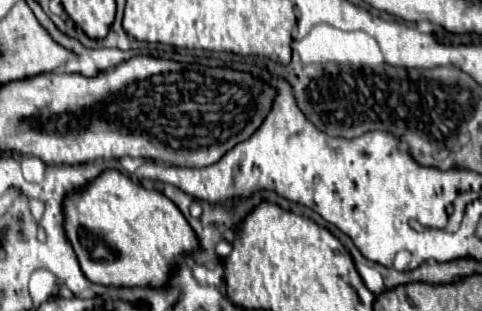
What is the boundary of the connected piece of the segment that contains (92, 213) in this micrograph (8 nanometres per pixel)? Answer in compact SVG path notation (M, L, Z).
M106 170L94 182L90 182L86 190L70 194L64 202L64 214L68 240L76 250L82 272L94 284L110 288L168 288L176 268L200 248L196 232L172 200L168 200L162 192L144 188L118 170Z

